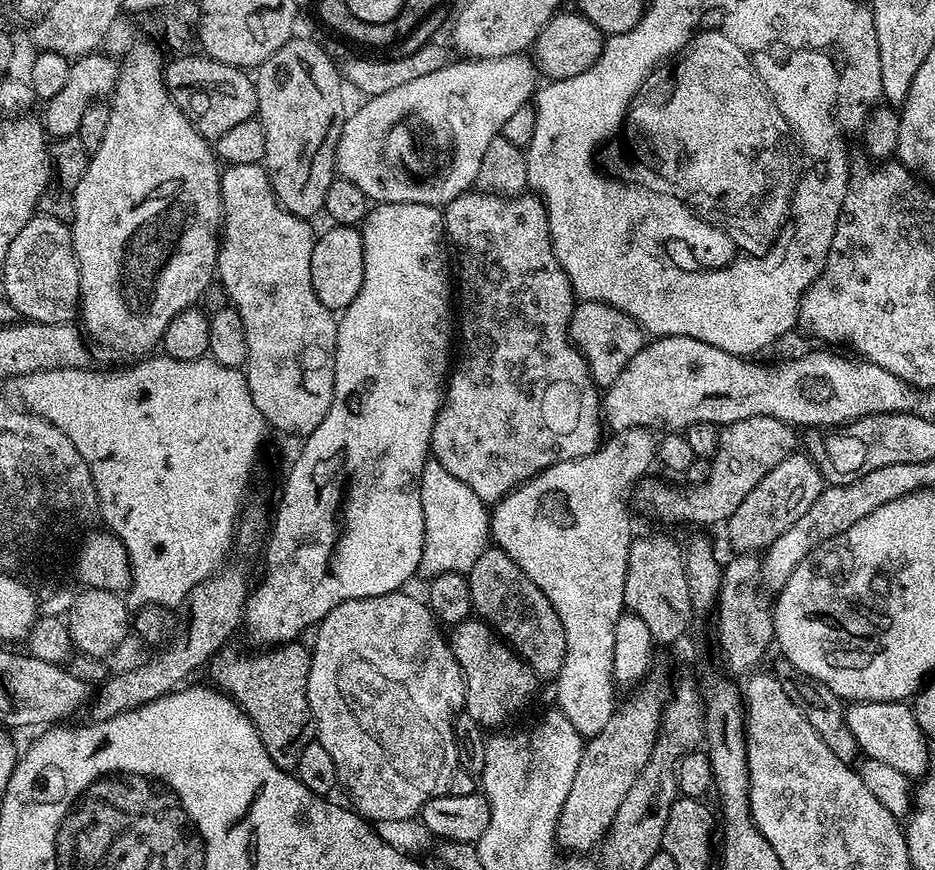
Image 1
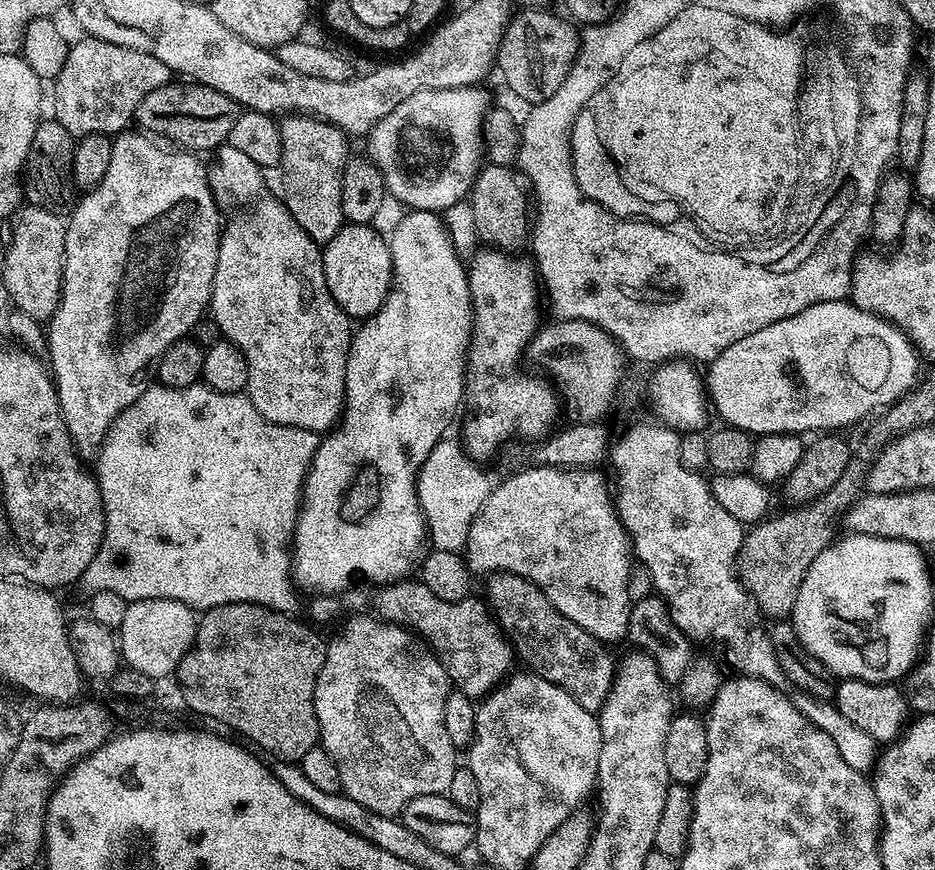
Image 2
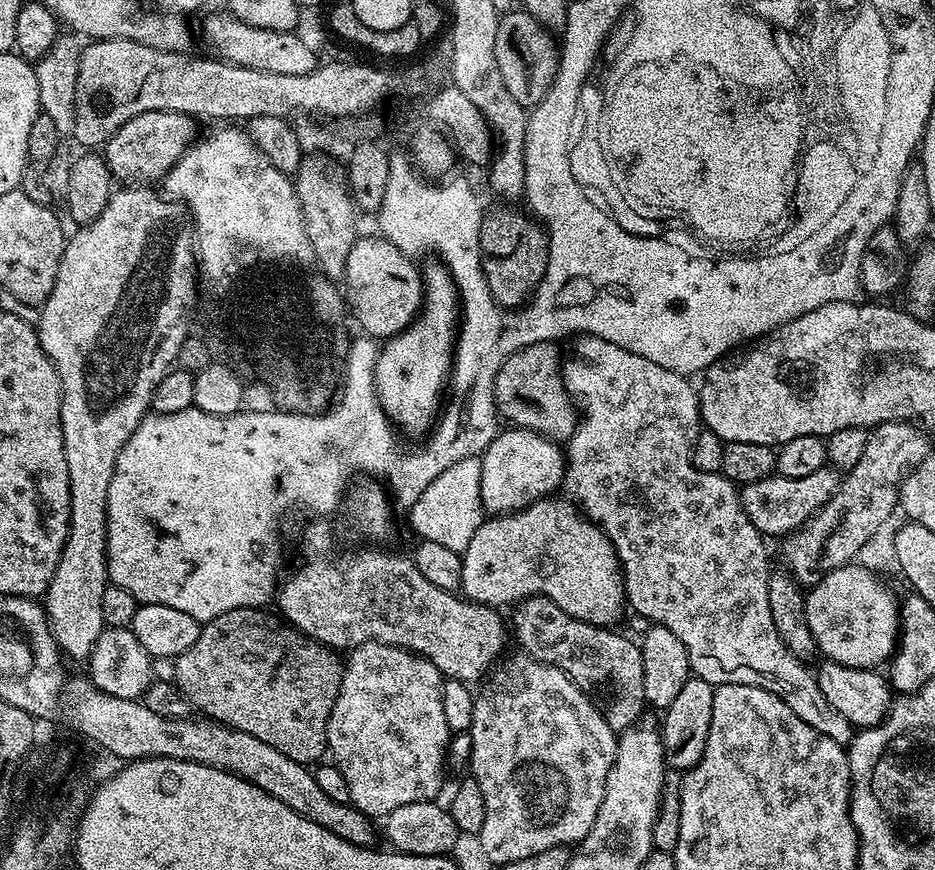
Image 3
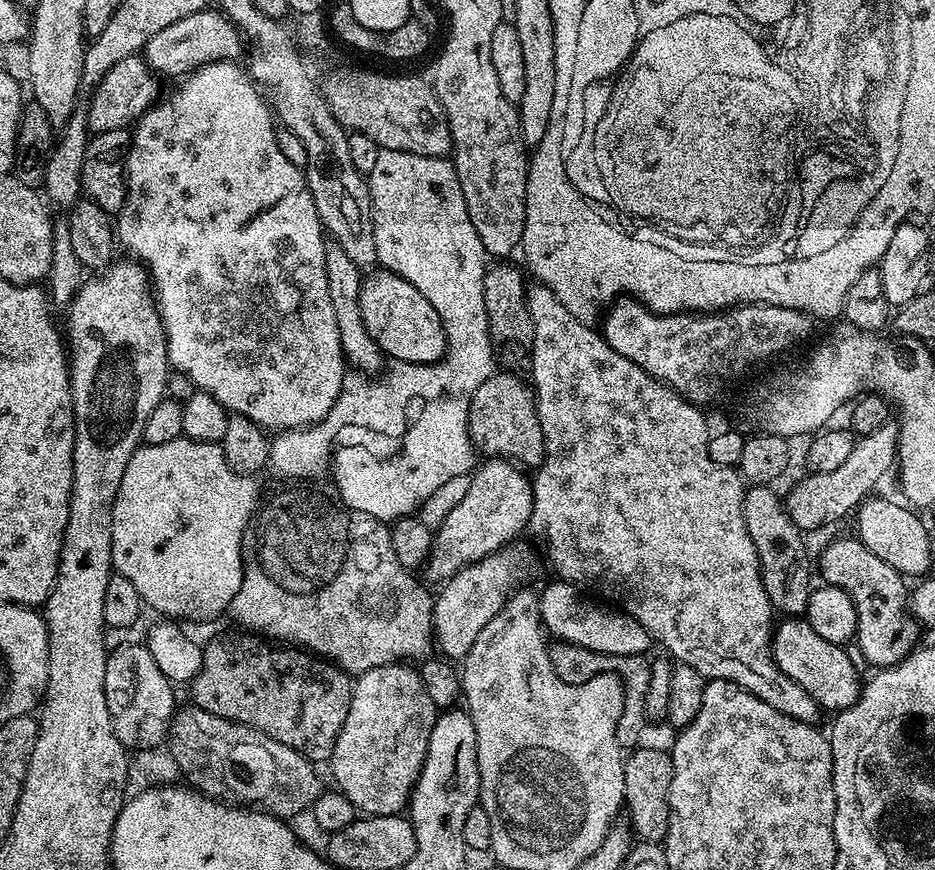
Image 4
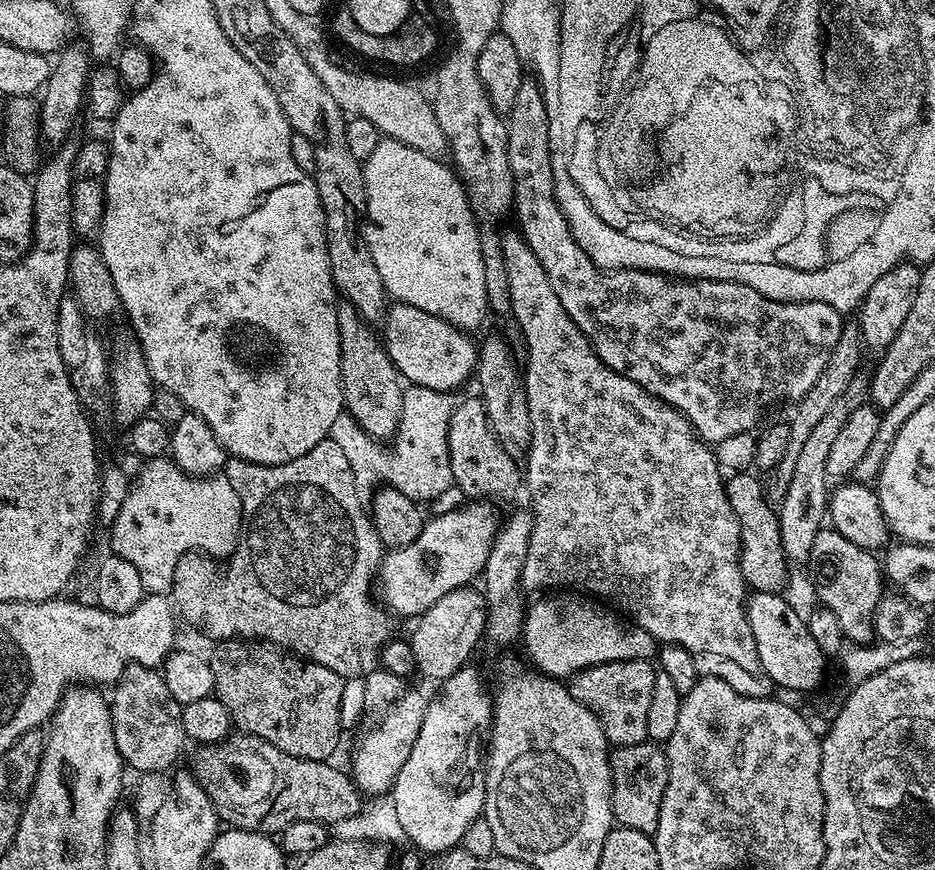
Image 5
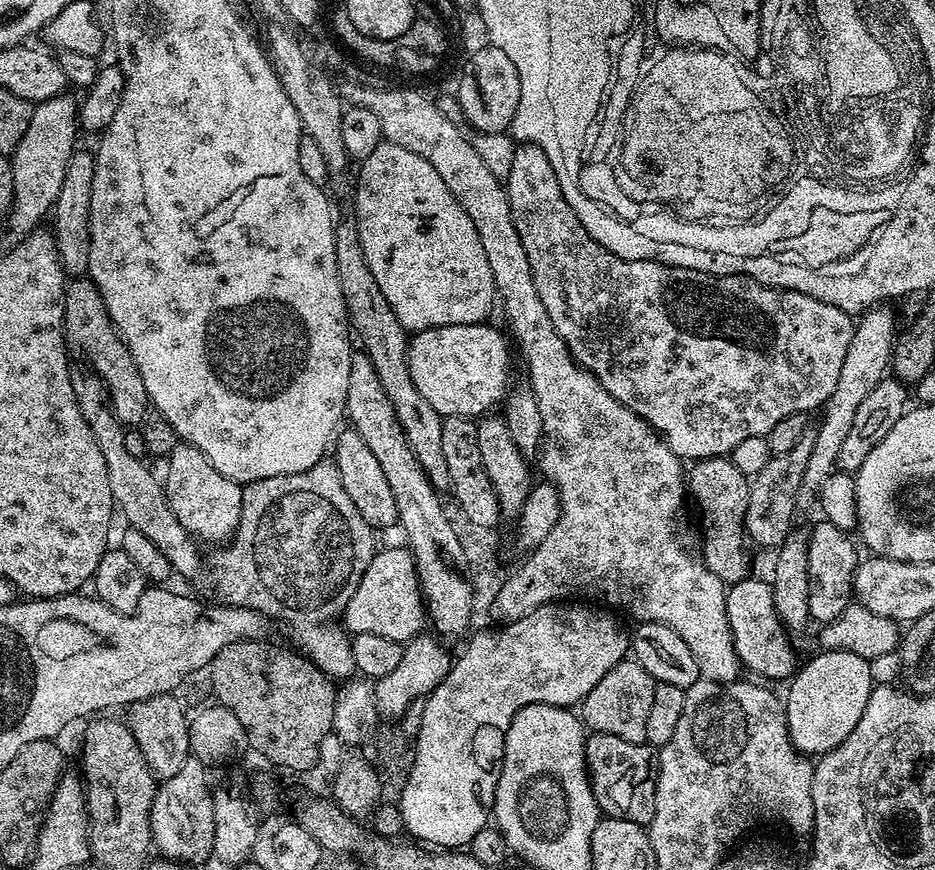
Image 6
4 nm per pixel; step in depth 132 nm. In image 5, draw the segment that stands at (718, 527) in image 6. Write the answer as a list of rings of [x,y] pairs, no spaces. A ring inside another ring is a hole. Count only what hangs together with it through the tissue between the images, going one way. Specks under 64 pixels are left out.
[[[751,471],[734,472],[727,477],[728,501],[736,515],[740,527],[740,550],[738,559],[744,583],[752,592],[785,591],[788,584],[790,561],[783,552],[782,538],[779,534],[777,509],[768,499],[765,485]]]

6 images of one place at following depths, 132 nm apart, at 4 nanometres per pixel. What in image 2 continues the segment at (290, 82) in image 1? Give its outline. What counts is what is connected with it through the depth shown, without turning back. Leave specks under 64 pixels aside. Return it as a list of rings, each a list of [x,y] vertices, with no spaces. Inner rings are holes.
[[[288,114],[279,121],[282,136],[282,158],[278,173],[284,179],[282,199],[290,210],[294,222],[310,234],[310,238],[323,246],[346,222],[342,214],[340,176],[350,159],[349,137],[327,120],[309,118],[304,114]]]

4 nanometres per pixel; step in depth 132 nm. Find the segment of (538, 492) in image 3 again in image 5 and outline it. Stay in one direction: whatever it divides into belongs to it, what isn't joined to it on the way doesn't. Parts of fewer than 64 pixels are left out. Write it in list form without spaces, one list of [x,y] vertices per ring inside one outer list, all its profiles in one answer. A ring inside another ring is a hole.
[[[465,502],[459,508],[450,510],[441,516],[433,515],[425,523],[422,534],[410,542],[410,546],[393,548],[380,561],[378,573],[378,596],[383,607],[389,613],[397,612],[400,616],[423,616],[438,598],[450,594],[450,590],[463,588],[473,583],[472,579],[479,577],[486,566],[486,558],[490,558],[490,550],[496,541],[496,533],[500,530],[501,517],[496,517],[496,512],[488,502]]]

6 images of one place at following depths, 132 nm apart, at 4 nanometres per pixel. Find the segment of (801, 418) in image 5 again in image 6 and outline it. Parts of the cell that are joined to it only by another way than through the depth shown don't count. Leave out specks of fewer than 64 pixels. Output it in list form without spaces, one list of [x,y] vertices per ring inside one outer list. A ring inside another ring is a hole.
[[[806,430],[785,456],[773,456],[770,462],[766,462],[766,466],[762,466],[757,476],[751,477],[744,519],[744,531],[751,543],[753,540],[754,543],[772,550],[782,544],[793,531],[792,515],[797,515],[798,512],[798,486],[802,483],[802,474],[806,474],[806,462],[810,462],[810,450],[814,450],[815,438],[815,431]]]

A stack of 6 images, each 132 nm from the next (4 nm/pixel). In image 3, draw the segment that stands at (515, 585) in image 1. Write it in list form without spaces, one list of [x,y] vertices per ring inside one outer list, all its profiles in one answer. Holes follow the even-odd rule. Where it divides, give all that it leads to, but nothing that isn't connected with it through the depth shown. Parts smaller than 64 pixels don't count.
[[[528,596],[511,609],[510,628],[516,631],[516,640],[523,651],[538,662],[562,670],[578,687],[592,690],[595,684],[612,684],[612,701],[606,704],[610,730],[617,734],[630,726],[641,723],[640,716],[646,709],[642,690],[642,654],[635,639],[612,632],[611,627],[591,624],[574,618],[550,598]]]

